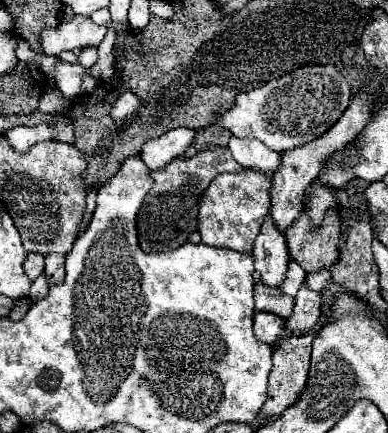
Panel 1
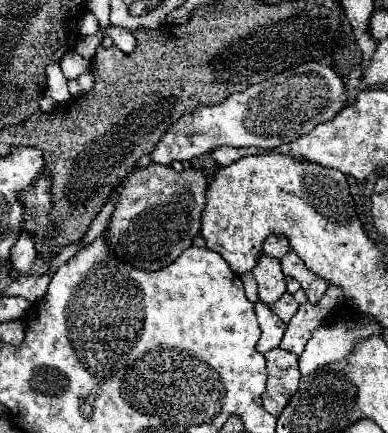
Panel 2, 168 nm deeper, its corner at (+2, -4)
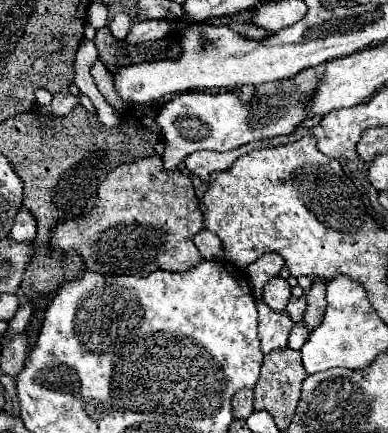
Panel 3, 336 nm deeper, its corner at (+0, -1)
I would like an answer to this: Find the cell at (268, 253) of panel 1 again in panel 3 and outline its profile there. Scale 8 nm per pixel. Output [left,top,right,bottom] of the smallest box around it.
[264,276,290,312]

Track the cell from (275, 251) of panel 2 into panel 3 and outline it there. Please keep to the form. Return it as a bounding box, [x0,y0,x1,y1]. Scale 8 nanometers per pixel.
[246,254,284,300]

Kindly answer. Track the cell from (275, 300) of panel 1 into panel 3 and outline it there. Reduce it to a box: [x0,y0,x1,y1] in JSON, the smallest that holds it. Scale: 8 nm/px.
[286,296,306,322]

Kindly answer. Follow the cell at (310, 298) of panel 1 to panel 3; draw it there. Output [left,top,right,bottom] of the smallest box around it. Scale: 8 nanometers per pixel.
[288,322,310,350]

